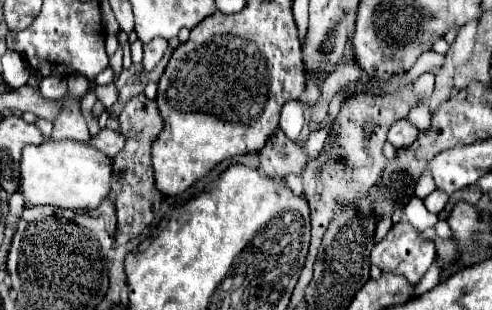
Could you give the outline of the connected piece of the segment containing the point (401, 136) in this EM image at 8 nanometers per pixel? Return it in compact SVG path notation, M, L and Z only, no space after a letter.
M400 119L400 121L396 121L390 127L388 141L394 147L406 147L406 145L412 145L412 141L416 139L416 135L418 135L418 129L408 119Z

